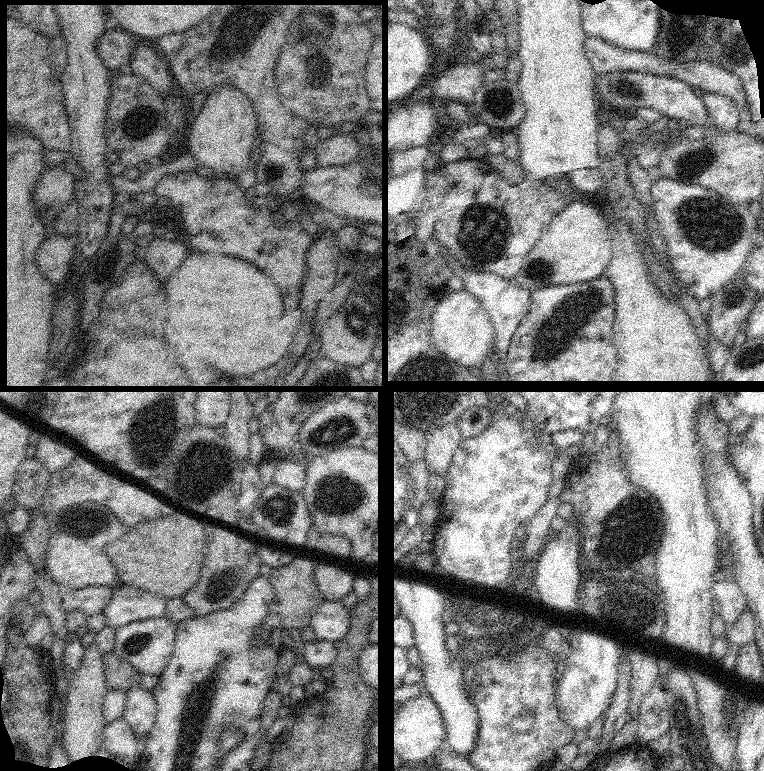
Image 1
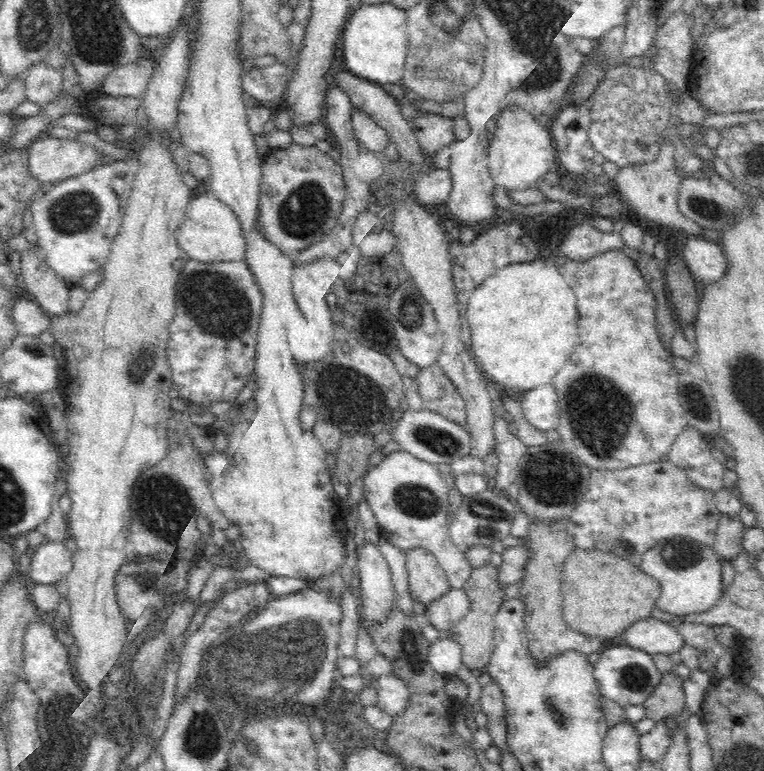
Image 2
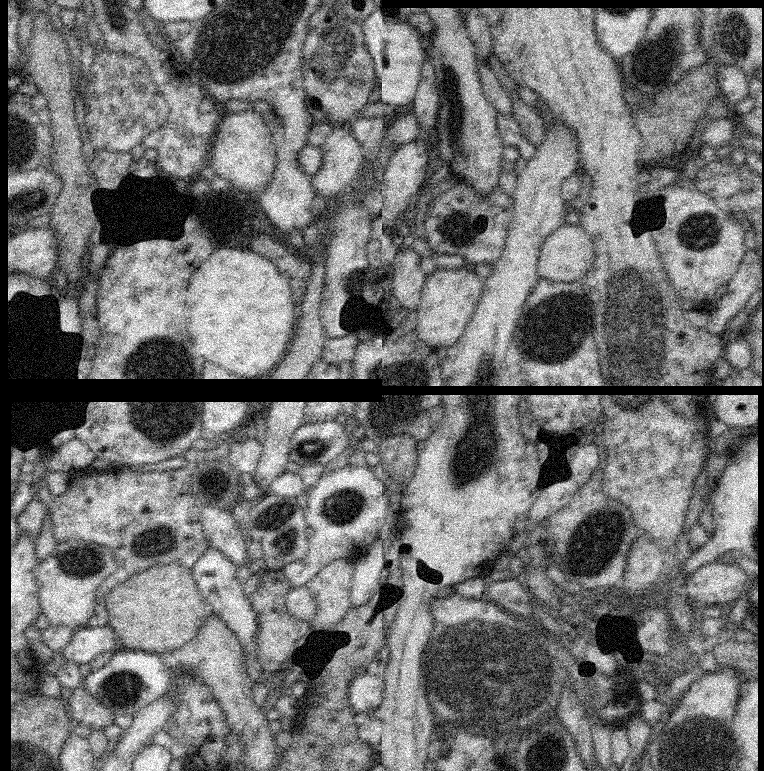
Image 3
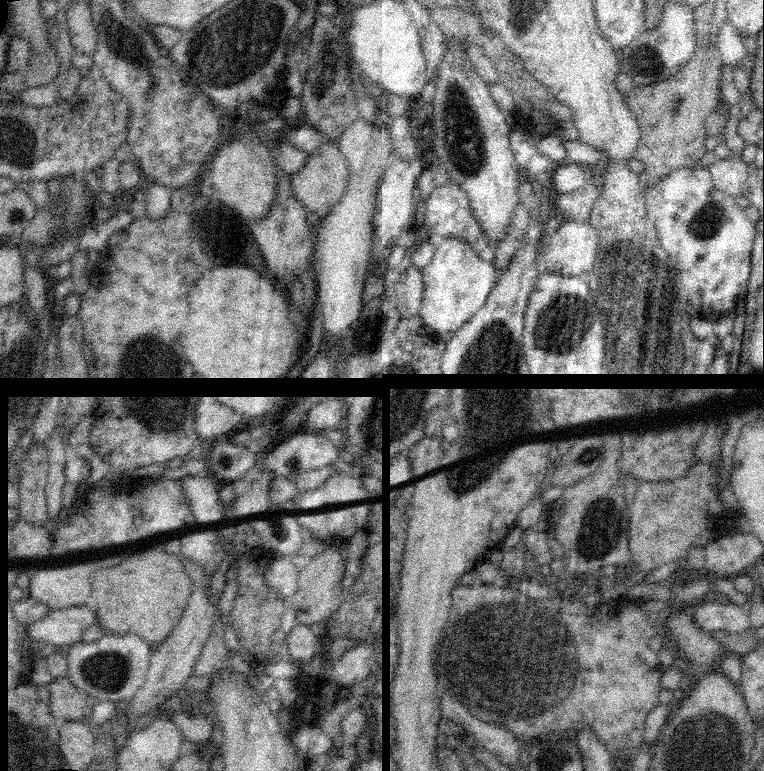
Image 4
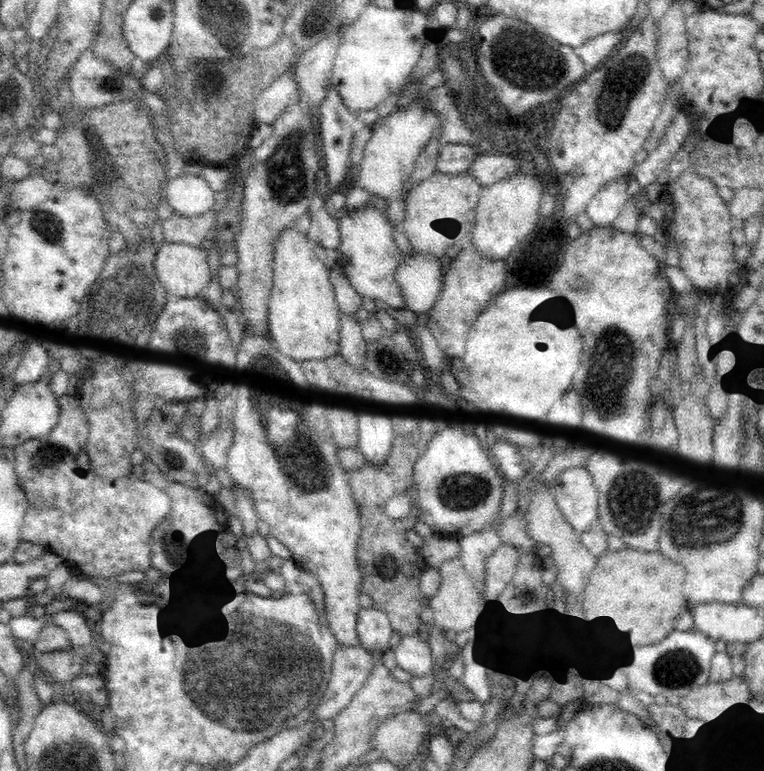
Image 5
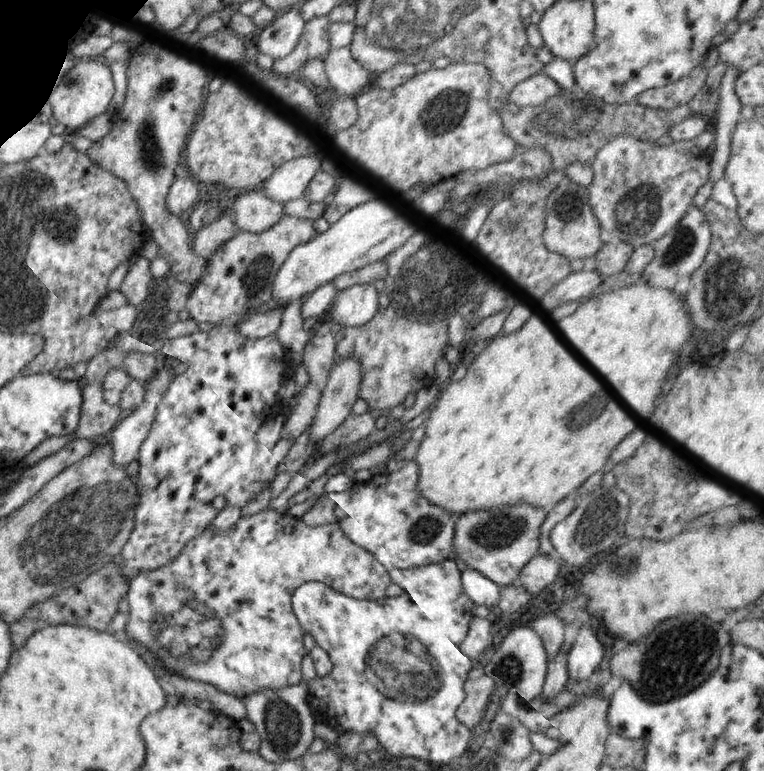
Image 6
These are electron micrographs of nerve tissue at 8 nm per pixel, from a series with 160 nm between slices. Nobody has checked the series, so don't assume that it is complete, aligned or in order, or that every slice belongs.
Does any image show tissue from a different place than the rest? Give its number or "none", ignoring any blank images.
6

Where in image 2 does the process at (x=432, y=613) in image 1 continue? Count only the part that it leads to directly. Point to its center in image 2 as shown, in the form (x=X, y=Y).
(x=378, y=593)

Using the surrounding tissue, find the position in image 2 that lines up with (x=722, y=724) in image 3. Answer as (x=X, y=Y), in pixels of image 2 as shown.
(x=45, y=701)

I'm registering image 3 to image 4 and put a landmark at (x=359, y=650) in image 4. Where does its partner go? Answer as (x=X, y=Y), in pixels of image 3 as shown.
(x=365, y=672)

